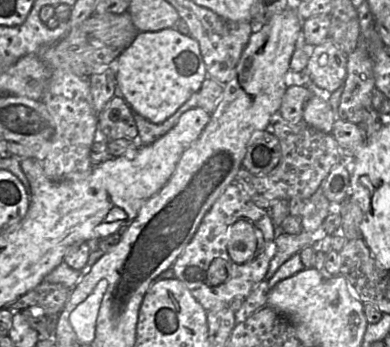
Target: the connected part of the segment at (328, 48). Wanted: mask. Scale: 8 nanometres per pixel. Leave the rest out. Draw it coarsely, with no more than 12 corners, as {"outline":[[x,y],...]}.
{"outline":[[330,39],[315,46],[305,69],[333,93],[343,86],[347,55]]}

